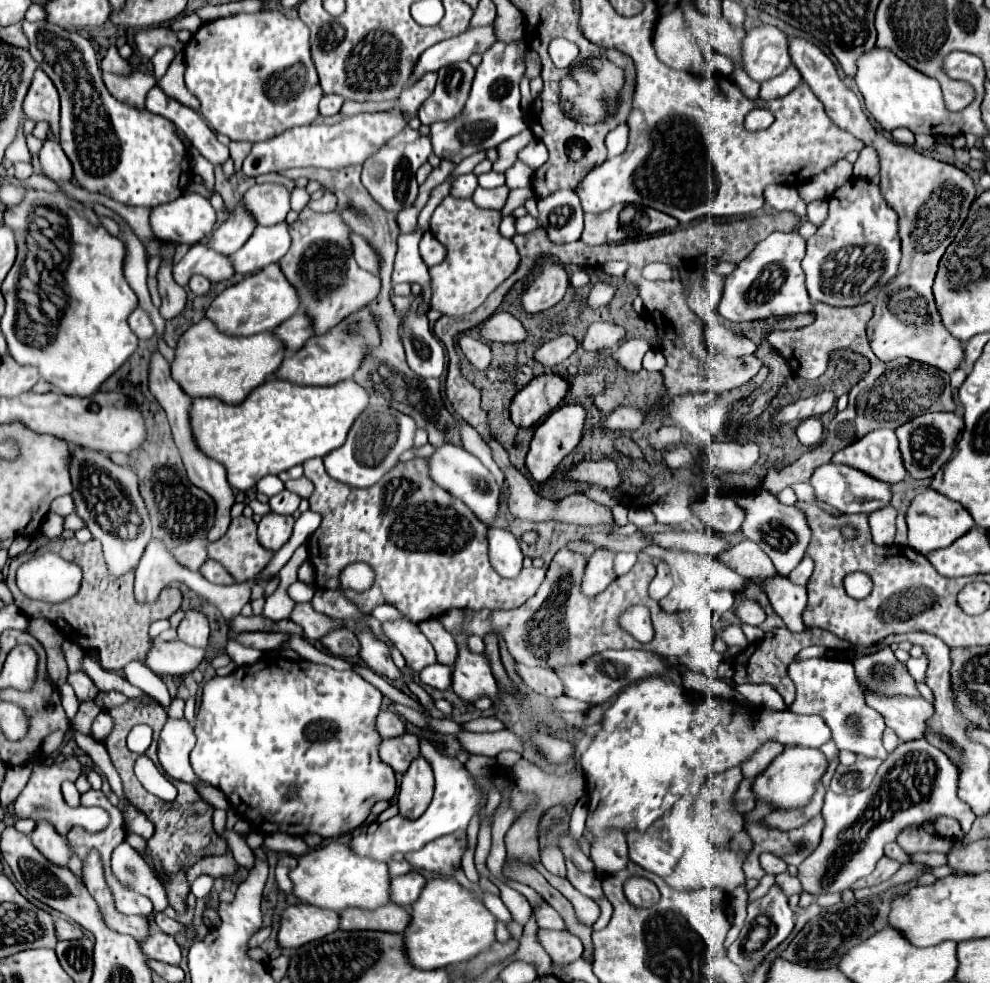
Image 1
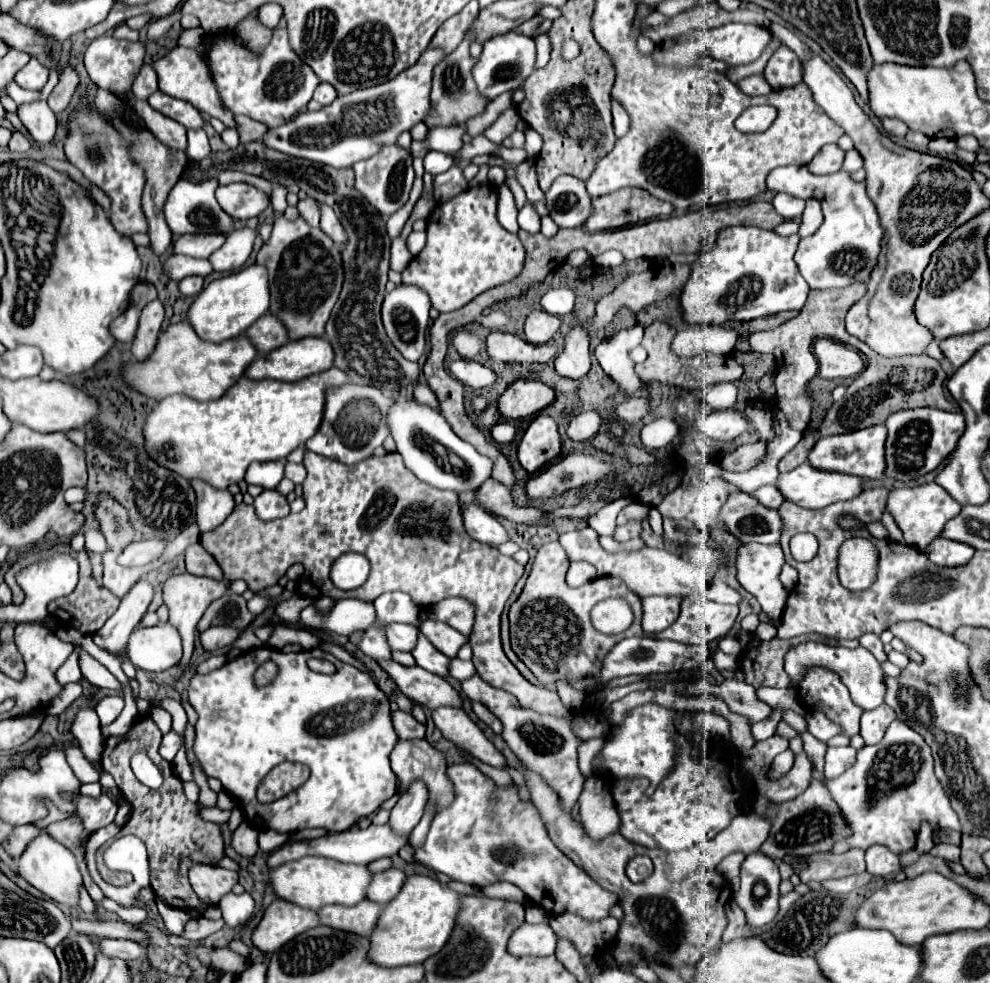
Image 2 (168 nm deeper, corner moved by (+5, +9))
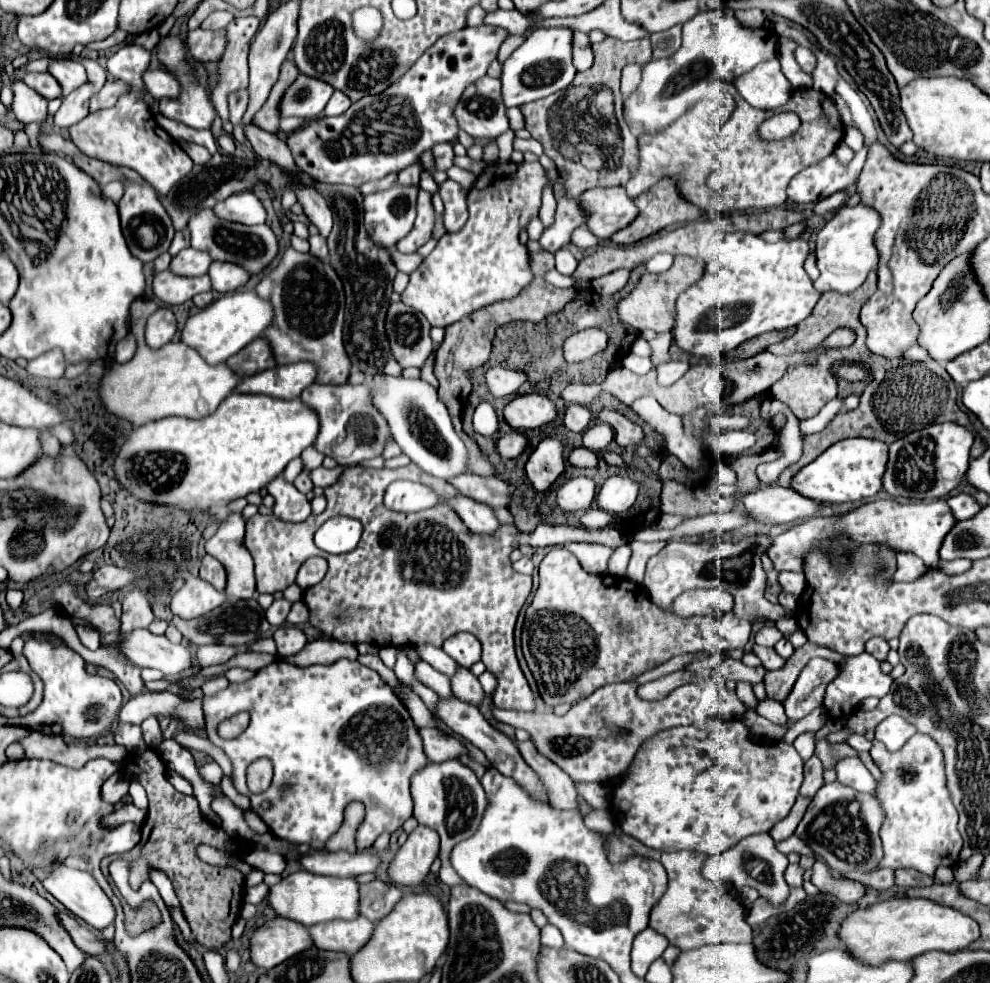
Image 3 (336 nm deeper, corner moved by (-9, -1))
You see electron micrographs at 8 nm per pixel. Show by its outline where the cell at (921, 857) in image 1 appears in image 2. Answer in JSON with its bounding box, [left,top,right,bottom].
[929,844,961,862]

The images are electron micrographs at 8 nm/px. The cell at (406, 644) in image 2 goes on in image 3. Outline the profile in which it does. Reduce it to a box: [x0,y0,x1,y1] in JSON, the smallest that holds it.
[415,644,457,676]

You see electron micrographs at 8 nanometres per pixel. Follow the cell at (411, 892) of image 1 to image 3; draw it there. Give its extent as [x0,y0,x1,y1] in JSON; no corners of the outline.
[359,880,403,922]

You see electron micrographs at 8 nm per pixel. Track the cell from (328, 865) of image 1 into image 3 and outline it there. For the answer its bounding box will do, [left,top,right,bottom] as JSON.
[269,870,359,926]

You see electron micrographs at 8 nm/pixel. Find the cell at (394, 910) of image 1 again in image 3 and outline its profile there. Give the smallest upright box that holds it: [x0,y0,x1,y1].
[309,916,375,956]

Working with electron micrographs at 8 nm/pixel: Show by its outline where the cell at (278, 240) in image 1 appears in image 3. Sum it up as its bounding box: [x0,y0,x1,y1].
[207,262,249,294]

